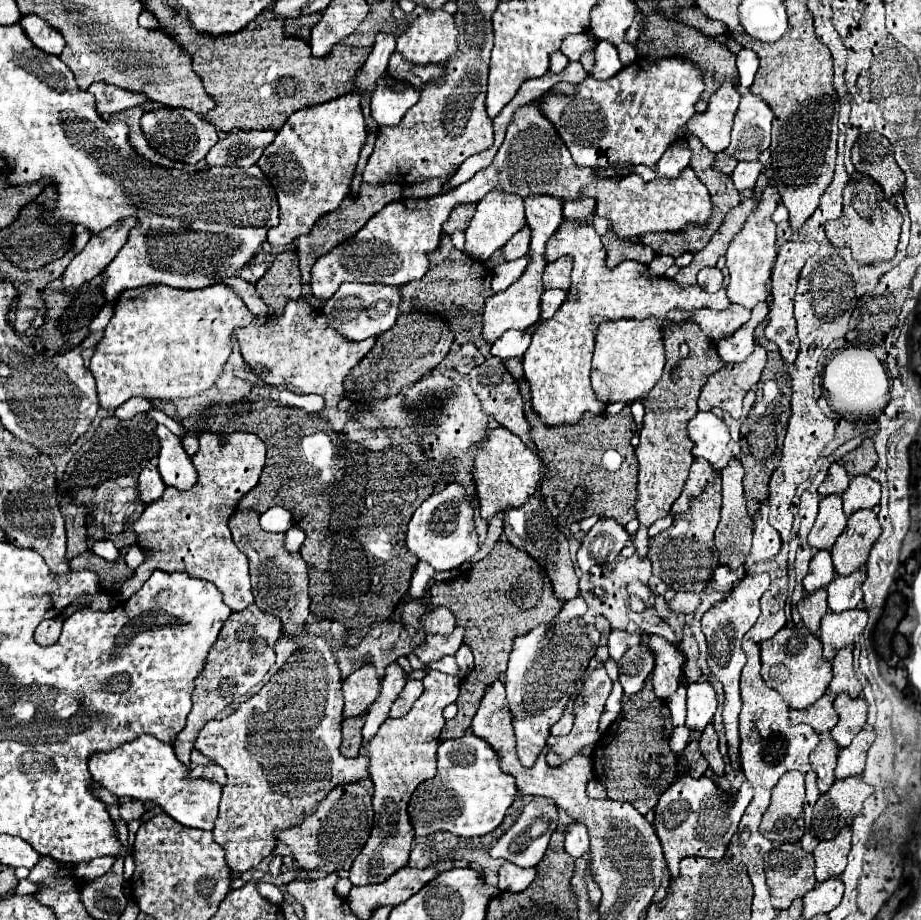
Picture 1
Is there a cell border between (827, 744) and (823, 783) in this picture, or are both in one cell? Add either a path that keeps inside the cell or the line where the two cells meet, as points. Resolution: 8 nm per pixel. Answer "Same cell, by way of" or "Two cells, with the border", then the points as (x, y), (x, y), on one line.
Same cell, by way of (828, 778)

